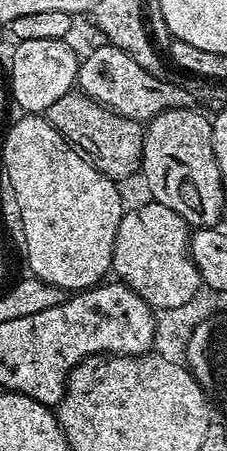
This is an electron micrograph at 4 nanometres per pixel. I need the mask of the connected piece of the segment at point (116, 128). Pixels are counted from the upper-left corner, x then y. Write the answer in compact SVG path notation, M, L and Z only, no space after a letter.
M79 90L59 98L48 107L45 117L66 141L110 180L118 182L140 171L144 129L138 121L111 111Z

